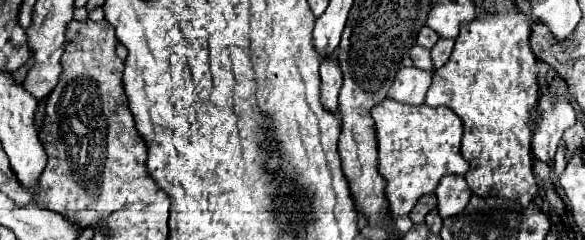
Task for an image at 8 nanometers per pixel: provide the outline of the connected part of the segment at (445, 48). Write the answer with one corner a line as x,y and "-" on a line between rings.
439,38
439,42
431,48
431,58
433,58
435,70
441,68
449,60
449,56
453,52
453,44
455,44
455,40
451,40
451,38

